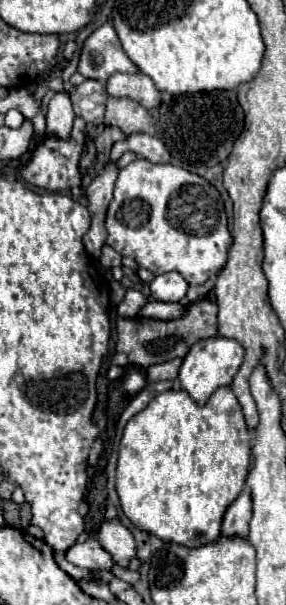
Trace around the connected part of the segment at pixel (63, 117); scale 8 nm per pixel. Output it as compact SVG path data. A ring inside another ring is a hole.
M57 92L47 104L47 134L67 138L75 120L71 98L67 92Z

